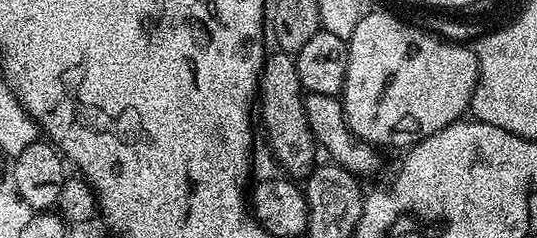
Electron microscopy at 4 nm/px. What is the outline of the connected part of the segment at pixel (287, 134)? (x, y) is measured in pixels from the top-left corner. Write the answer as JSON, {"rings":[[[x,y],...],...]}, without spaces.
{"rings":[[[272,52],[264,60],[263,72],[259,75],[258,108],[263,108],[263,125],[267,128],[267,141],[279,160],[284,174],[291,179],[305,179],[315,168],[317,158],[317,142],[311,134],[309,119],[305,115],[303,98],[305,90],[297,75],[297,67],[292,54]]]}

